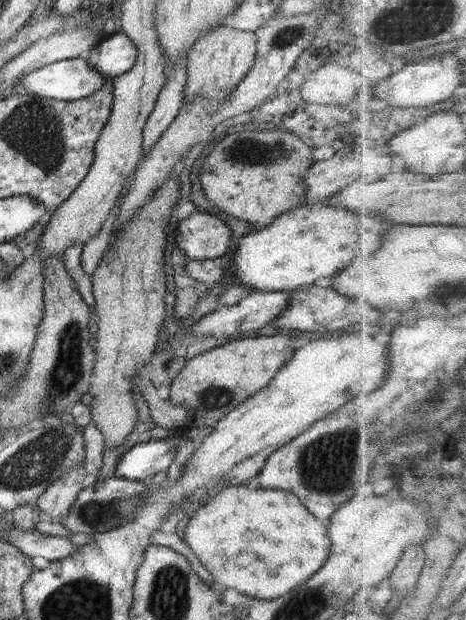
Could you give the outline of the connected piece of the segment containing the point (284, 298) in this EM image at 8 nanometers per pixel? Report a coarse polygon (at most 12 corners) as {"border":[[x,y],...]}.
{"border":[[252,291],[191,326],[194,337],[227,337],[271,325],[291,292]]}

